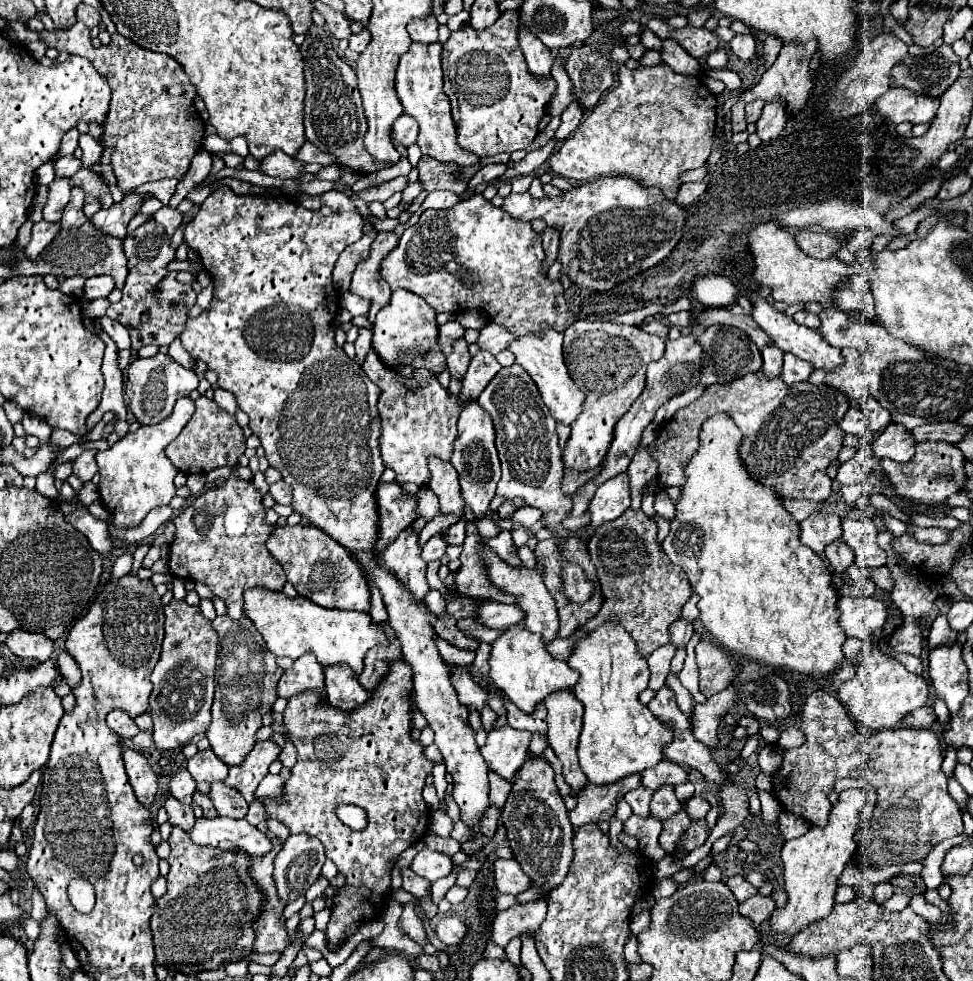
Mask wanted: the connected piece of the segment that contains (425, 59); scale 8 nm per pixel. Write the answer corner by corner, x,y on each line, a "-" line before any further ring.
412,42
408,52
400,56
398,72
396,72
396,92
404,106
404,112
418,120
420,134
416,144
420,146
422,154
436,158
440,162
456,162
460,166
478,164
480,158
476,154
470,154
462,150
456,144
456,126
450,114
450,100
442,90
442,70
440,70
440,52
442,46
438,42
422,46
418,42

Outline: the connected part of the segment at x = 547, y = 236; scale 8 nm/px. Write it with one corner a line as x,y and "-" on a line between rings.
546,227
542,233
542,246
545,252
544,270
548,270
558,256
560,234
558,230

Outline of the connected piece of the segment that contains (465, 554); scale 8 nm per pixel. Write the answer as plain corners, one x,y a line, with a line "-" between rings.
472,520
466,524
466,542
460,554
462,566
456,576
458,592
474,598
490,598
496,602
514,604
510,594
502,594
502,590
496,590
490,578
486,578
486,568
482,566
482,558
478,558
478,546
484,546
484,538
478,534
476,522

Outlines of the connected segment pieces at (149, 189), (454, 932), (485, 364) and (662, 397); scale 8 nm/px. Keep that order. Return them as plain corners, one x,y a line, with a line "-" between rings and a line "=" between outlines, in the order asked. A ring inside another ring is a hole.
175,178
162,179
155,182
148,182
136,188
136,190
131,190
126,193
125,196
131,194
132,192
138,193
150,193
152,196
159,199
165,206
169,204
170,198
176,191
178,180
=
442,916
436,924
436,936
448,946
458,946
466,934
466,926
456,916
=
478,352
472,356
470,368
462,380
462,392
460,392
460,402
462,400
476,400
482,390
488,386
488,382
502,370
502,366
496,362
496,358
490,352
=
690,334
690,336
680,336
678,340
668,340
668,342
666,342
666,352
664,352
662,360
658,360
658,362
654,362
654,364
648,366
648,372
646,372
646,388
644,388
642,396
632,404
630,412
628,412
628,414
618,422
618,426
616,426
614,440
612,440
612,446
610,446
610,450
608,450
608,454
606,454
602,474
598,474
594,480
586,482
586,484
572,496
572,500
574,500
574,510
570,512
572,516
582,516
582,514
586,512
588,502
590,502
590,498
594,496
594,490
598,488
598,484
602,484
602,482
606,482
608,478
618,476
618,474
622,474
622,472
628,470
628,464
630,464
632,456
634,456
634,452
636,452
638,446
640,446
642,430
644,430
646,424
654,418
656,410
658,410
662,404
666,404
670,398
674,398
674,396
678,396
678,394
684,394
684,392
688,392
690,388
698,386
700,374
702,374
702,346
698,344
696,336

